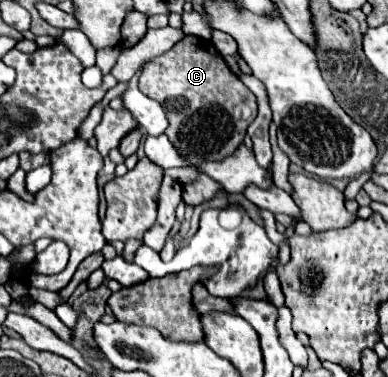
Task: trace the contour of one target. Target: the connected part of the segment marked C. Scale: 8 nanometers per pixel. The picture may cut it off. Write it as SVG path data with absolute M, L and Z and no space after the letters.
M184 36L174 48L150 60L142 70L138 88L164 106L170 122L166 136L192 164L230 156L242 144L246 128L258 112L252 90L230 72L210 42L196 36Z

